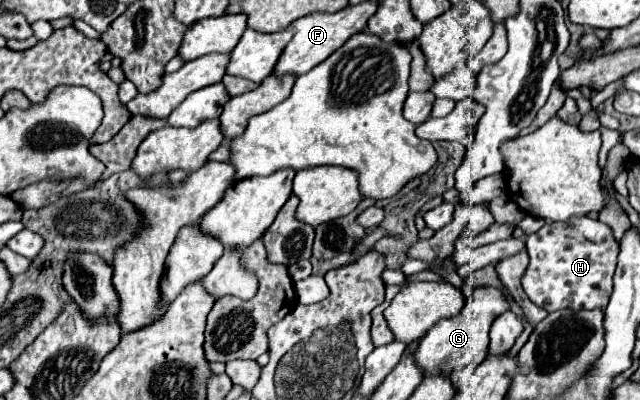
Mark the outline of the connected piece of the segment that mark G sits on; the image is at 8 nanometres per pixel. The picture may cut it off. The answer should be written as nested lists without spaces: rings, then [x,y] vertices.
[[[465,282],[461,291],[466,299],[462,311],[454,317],[440,319],[420,339],[420,345],[414,357],[416,357],[416,363],[424,369],[424,375],[438,375],[438,373],[448,375],[454,369],[460,369],[468,363],[476,363],[476,361],[482,363],[486,359],[484,349],[488,349],[488,333],[492,323],[496,321],[496,317],[500,317],[510,309],[508,299],[496,287],[473,287]]]

